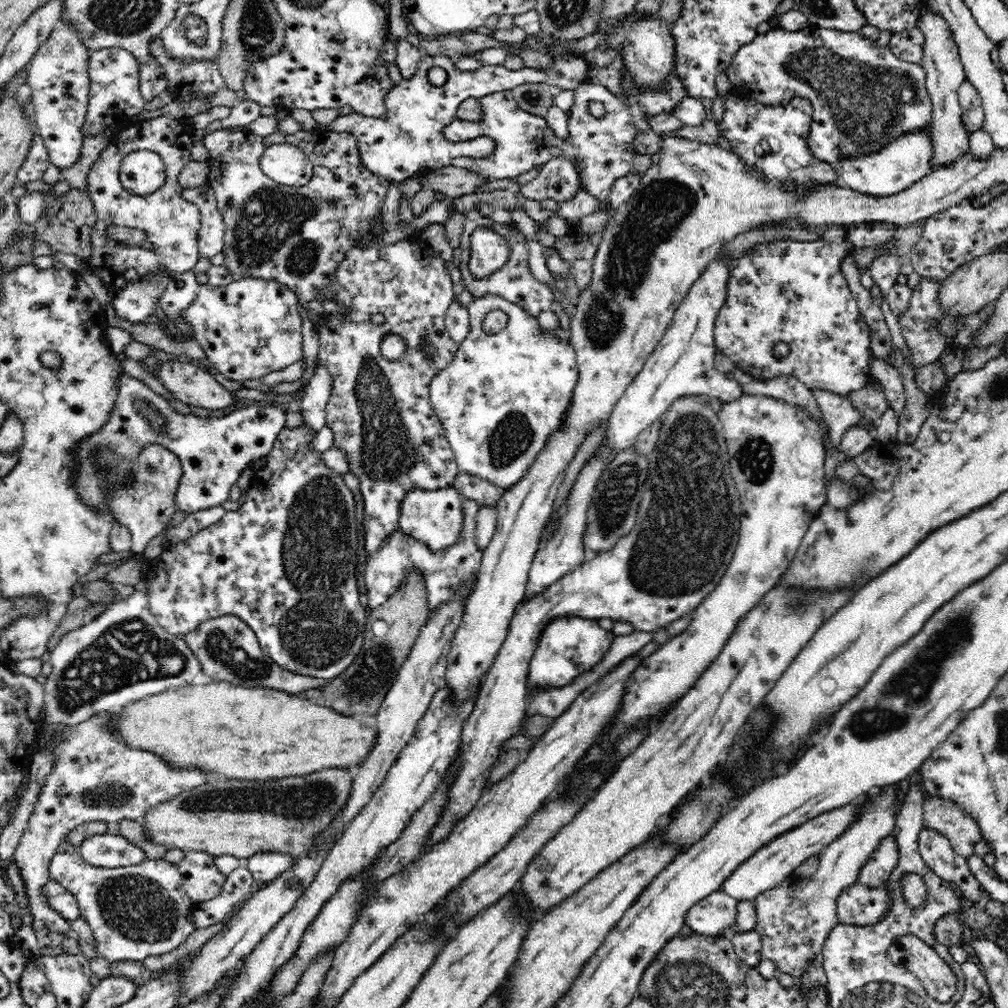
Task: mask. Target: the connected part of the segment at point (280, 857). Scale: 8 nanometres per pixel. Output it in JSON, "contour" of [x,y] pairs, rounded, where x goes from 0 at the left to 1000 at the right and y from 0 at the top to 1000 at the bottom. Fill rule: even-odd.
{"contour":[[[260,845],[246,852],[245,858],[252,872],[266,876],[288,864],[292,859],[292,852],[278,845]]]}

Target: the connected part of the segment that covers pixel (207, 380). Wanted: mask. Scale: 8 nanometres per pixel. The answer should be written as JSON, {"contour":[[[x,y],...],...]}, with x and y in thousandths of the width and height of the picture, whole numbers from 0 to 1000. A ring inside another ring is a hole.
{"contour":[[[190,358],[159,360],[154,373],[175,397],[188,403],[218,407],[232,401],[234,394],[220,384],[201,363]]]}

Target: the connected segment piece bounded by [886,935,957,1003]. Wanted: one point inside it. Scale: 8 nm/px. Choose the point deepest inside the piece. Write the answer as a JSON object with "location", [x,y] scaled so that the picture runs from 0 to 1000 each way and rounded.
{"location":[930,969]}

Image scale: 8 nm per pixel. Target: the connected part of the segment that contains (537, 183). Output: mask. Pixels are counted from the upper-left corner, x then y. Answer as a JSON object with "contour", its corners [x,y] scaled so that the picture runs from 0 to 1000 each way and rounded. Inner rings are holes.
{"contour":[[[553,155],[539,163],[532,177],[515,188],[521,197],[539,199],[546,196],[555,201],[565,198],[574,187],[575,178],[569,162],[563,156]]]}

